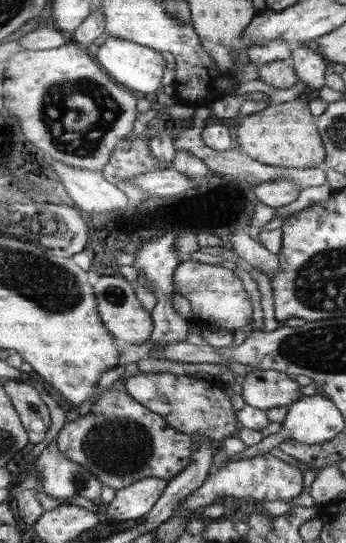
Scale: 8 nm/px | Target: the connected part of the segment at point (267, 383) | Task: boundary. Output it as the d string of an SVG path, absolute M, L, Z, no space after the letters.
M253 369L241 380L242 402L252 405L257 409L271 409L279 406L289 406L303 395L299 394L299 383L296 383L294 376L277 369Z

